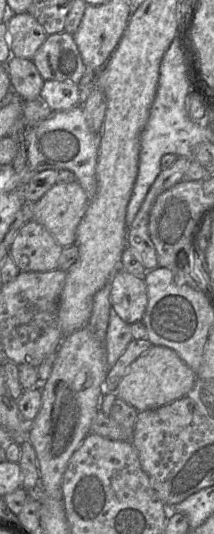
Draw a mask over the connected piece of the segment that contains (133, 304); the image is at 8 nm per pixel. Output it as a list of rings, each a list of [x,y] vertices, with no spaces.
[[[119,269],[110,280],[110,302],[118,316],[129,325],[142,321],[148,304],[144,277]]]

